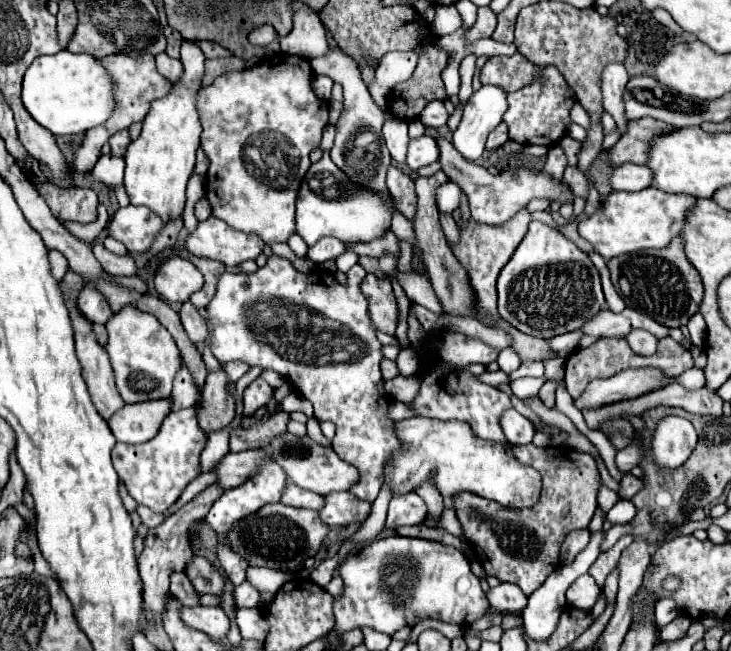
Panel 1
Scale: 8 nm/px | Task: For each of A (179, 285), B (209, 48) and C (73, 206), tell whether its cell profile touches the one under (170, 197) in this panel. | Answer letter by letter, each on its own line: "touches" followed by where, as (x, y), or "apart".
A: apart
B: touches (200, 49)
C: apart

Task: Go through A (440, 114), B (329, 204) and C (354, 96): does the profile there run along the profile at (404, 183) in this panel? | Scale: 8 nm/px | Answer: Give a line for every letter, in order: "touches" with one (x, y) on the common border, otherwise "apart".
A: apart
B: touches (393, 199)
C: touches (385, 178)

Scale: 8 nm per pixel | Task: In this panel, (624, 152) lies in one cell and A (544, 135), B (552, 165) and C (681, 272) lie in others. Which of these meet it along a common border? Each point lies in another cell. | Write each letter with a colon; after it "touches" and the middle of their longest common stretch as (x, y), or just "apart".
A: apart
B: apart
C: apart

